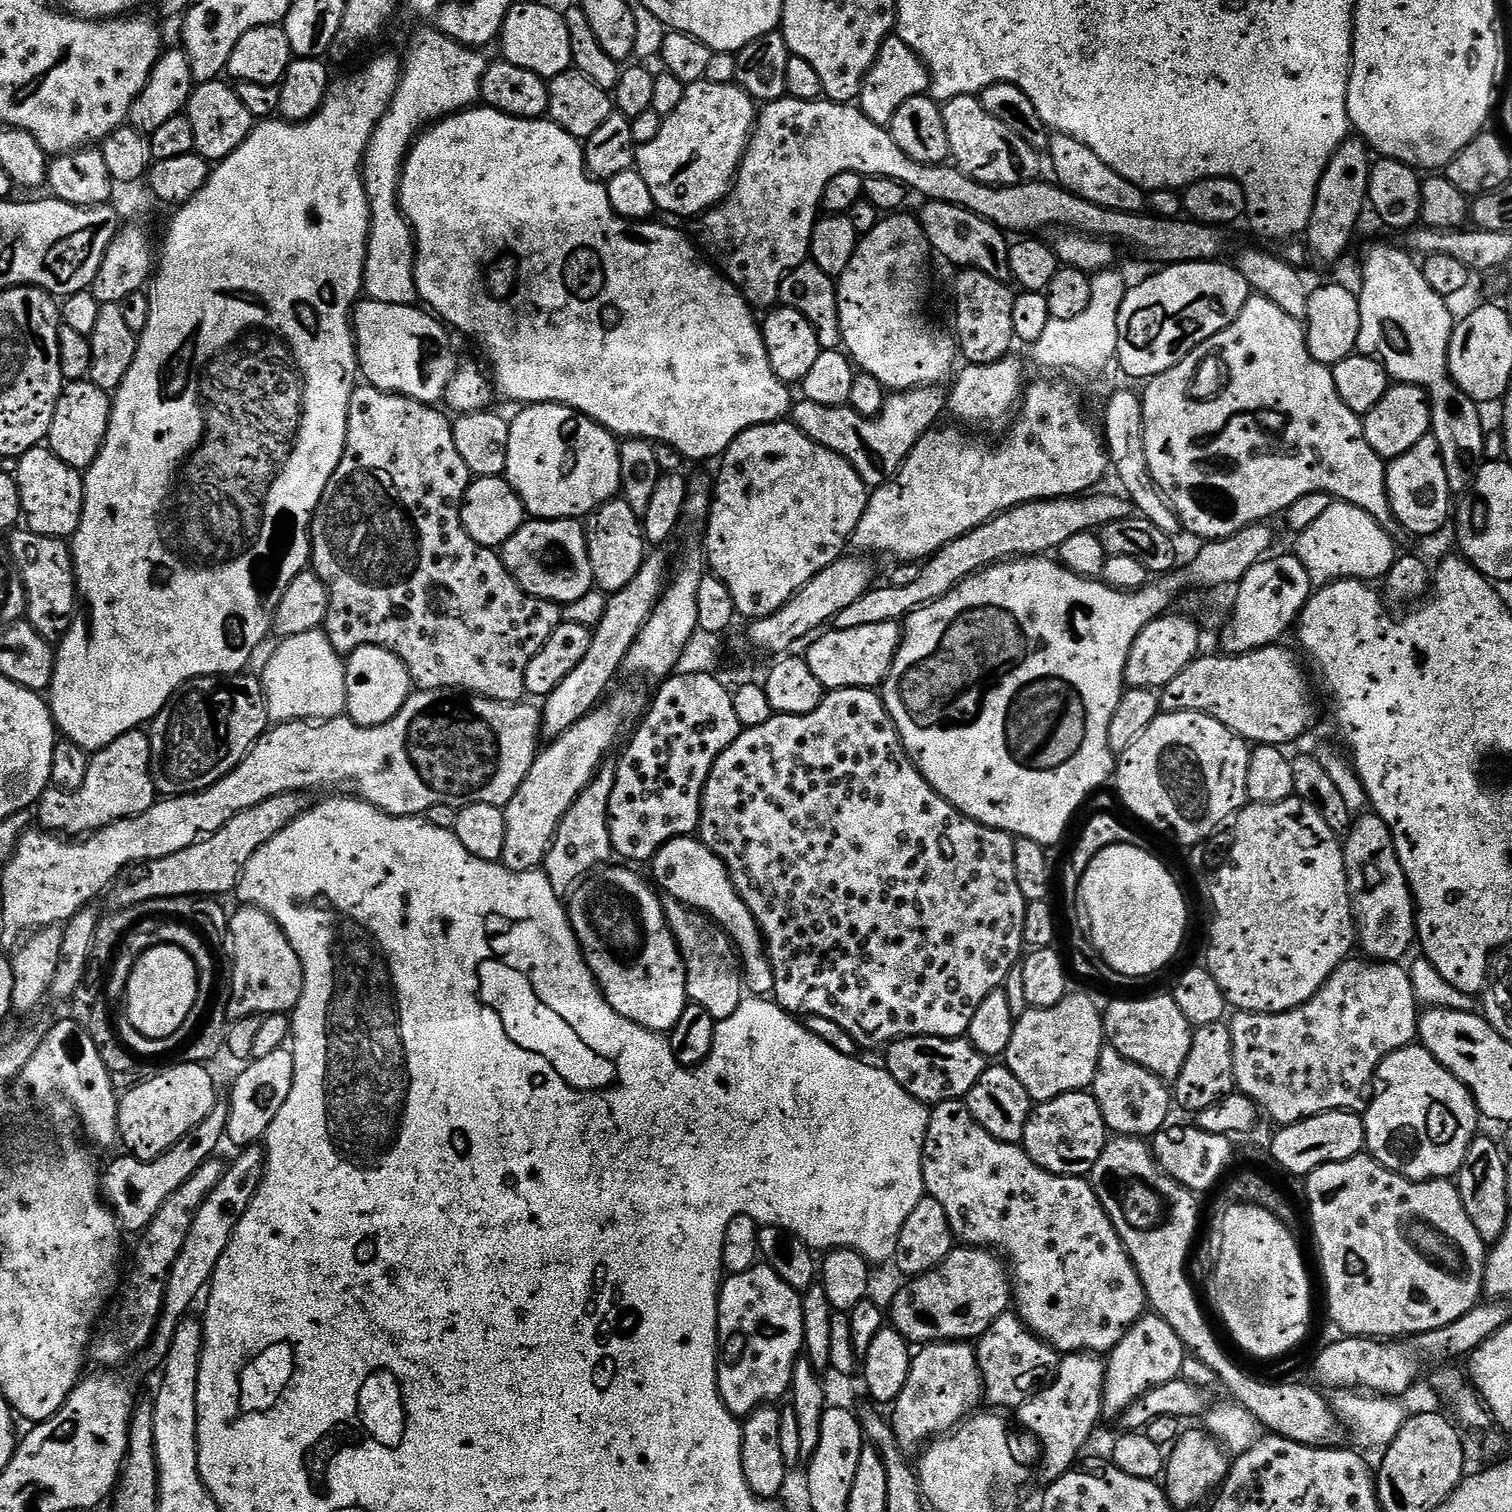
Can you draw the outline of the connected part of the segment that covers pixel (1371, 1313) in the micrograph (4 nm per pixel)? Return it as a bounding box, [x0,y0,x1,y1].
[1306,1154,1489,1338]

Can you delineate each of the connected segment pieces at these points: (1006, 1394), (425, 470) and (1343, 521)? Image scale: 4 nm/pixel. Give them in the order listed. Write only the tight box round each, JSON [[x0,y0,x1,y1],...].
[[975,1311,1061,1410],[311,386,562,704],[1294,502,1398,586]]

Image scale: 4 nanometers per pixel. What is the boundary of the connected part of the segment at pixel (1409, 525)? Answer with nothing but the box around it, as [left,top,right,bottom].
[1386,434,1450,536]

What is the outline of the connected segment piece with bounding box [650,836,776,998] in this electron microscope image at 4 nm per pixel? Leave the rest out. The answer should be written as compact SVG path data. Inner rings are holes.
M692 836L674 838L656 852L650 861L650 867L653 876L651 879L661 889L664 887L663 891L667 895L715 920L732 939L744 965L747 991L761 998L771 997L776 990L776 979L772 959L768 957L768 949L764 943L764 933L760 931L759 922L754 914L750 914L746 902L738 894L727 866L705 846L704 841Z

